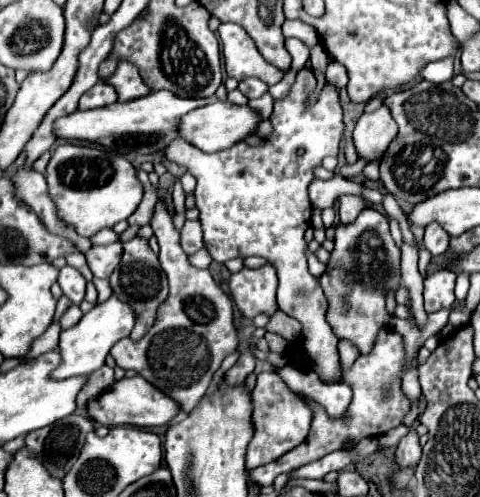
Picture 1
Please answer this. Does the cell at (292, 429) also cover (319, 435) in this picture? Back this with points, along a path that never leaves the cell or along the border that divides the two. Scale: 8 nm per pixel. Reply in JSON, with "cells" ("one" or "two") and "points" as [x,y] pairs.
{"cells":"two","points":[[271,463],[279,459],[284,453],[294,449],[294,447],[301,445],[310,432],[313,411],[307,402],[303,400],[303,396]]}

